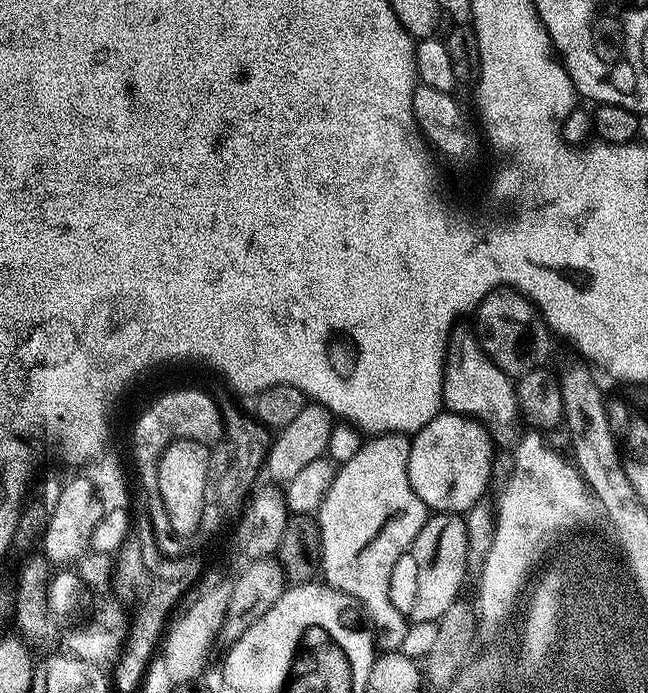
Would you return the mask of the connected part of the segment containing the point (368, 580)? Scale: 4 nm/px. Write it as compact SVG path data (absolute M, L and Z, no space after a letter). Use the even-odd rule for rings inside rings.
M376 434L365 439L364 444L350 458L350 462L339 465L336 477L322 502L318 513L320 525L320 568L323 579L332 588L350 594L361 609L380 627L378 648L381 653L399 649L402 638L406 638L409 621L390 602L390 574L398 558L418 538L418 530L430 515L430 510L414 494L408 477L408 459L410 458L411 439L404 434Z

